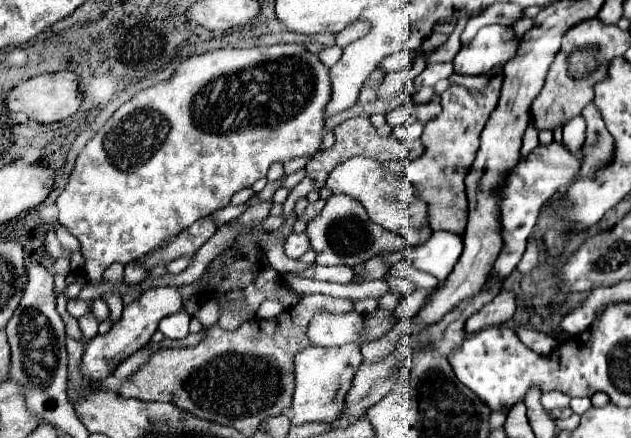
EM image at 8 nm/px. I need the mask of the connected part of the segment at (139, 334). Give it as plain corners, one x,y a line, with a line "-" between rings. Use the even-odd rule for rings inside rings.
156,287
156,289
148,289
144,291
136,301
132,301
130,305
124,305
124,313
122,319
118,323
112,325
112,329
104,335
96,335
94,339
90,339
86,343
86,351
82,357
82,375
88,381
104,381
108,375
114,373
114,369
128,359
132,353
136,353
138,349
142,349
150,337
154,335
154,331
158,329
158,321
174,315
182,309
182,295
178,291
178,287

